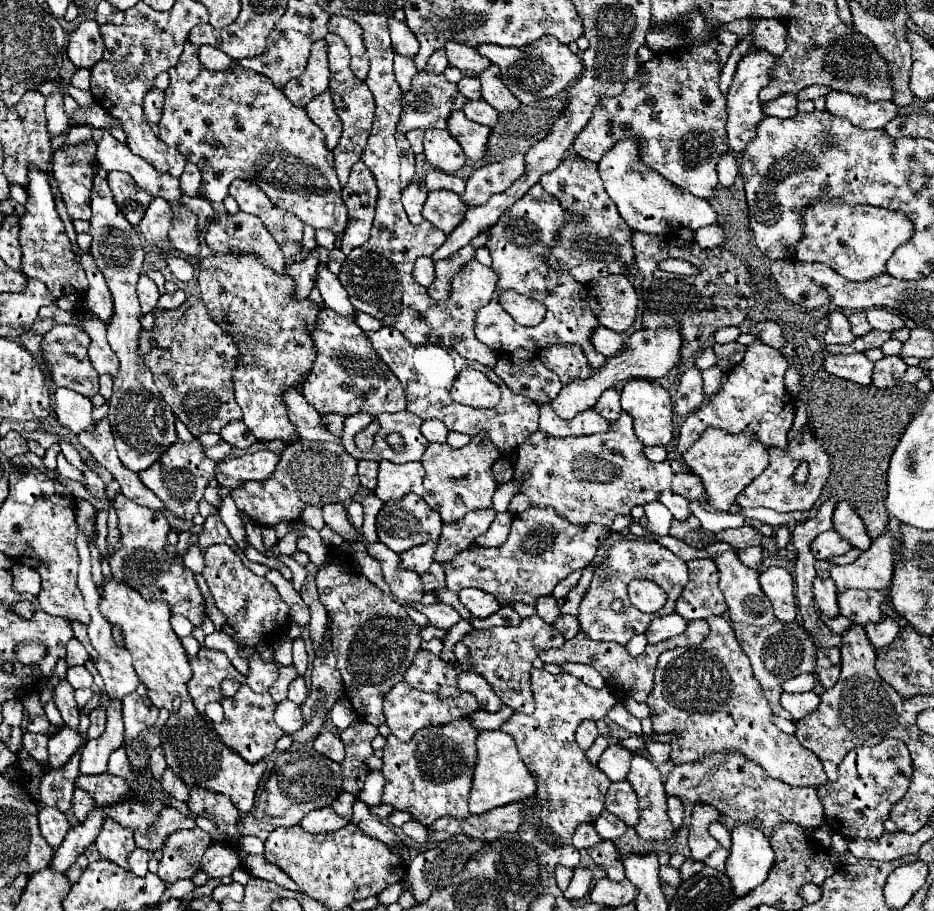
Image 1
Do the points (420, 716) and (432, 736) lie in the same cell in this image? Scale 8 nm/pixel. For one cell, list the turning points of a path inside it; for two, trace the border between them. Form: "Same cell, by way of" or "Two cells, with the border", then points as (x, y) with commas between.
Two cells, with the border (392, 734), (397, 739), (407, 742), (414, 738), (415, 733), (419, 729), (437, 725), (443, 726), (457, 719), (466, 718)

